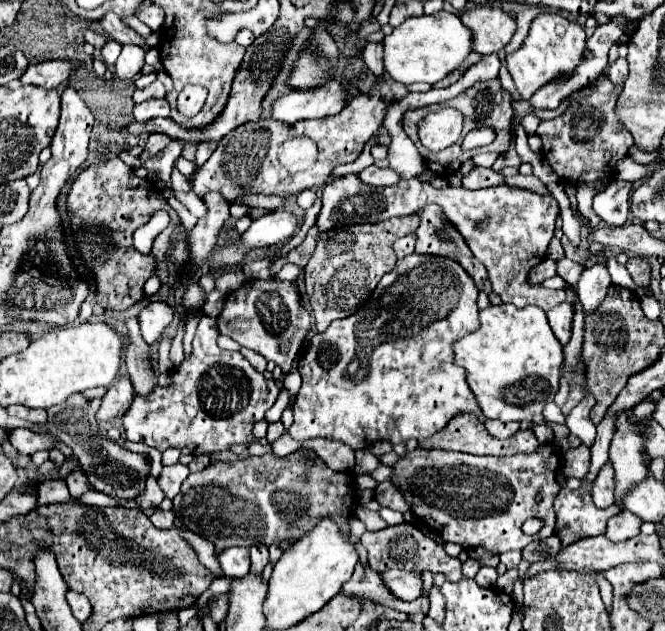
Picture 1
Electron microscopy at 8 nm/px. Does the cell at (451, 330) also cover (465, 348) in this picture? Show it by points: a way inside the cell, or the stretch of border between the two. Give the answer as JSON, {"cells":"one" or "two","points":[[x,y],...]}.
{"cells":"two","points":[[480,311],[479,329],[457,340],[453,350],[455,362],[466,370],[467,382],[486,419]]}

